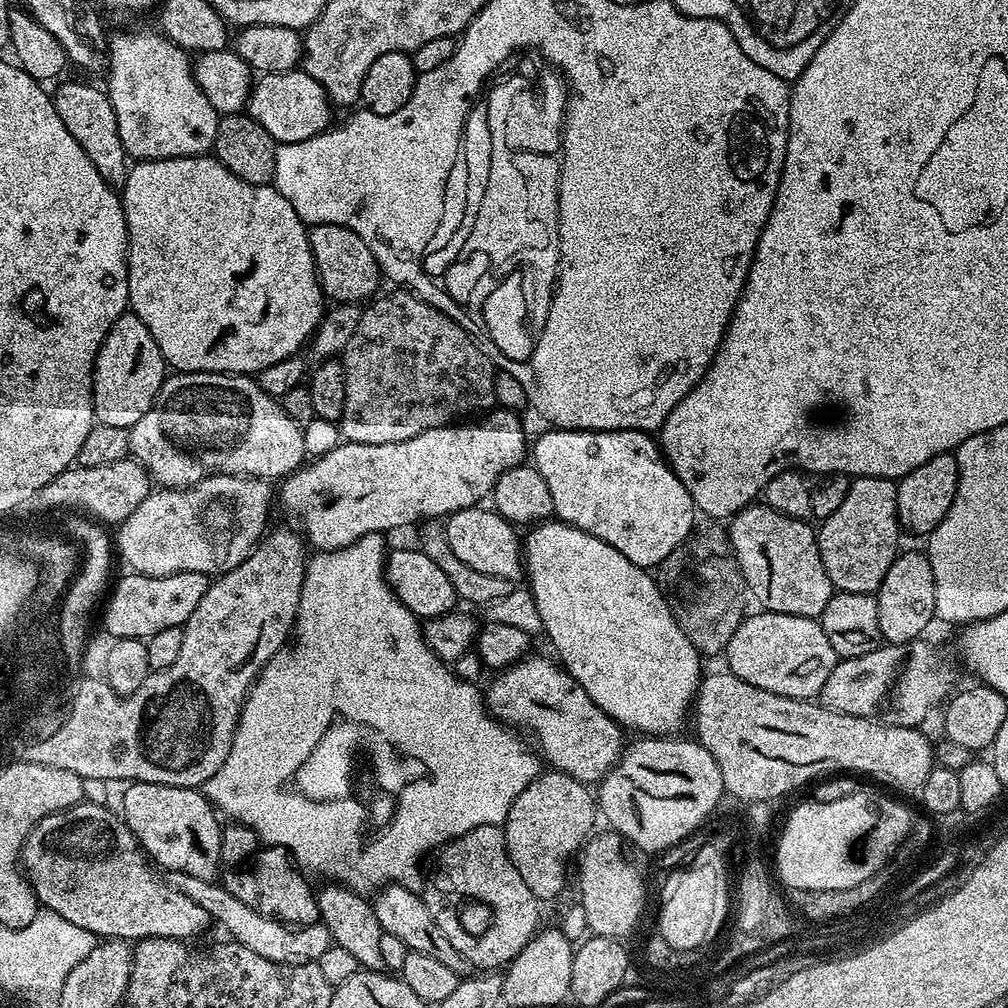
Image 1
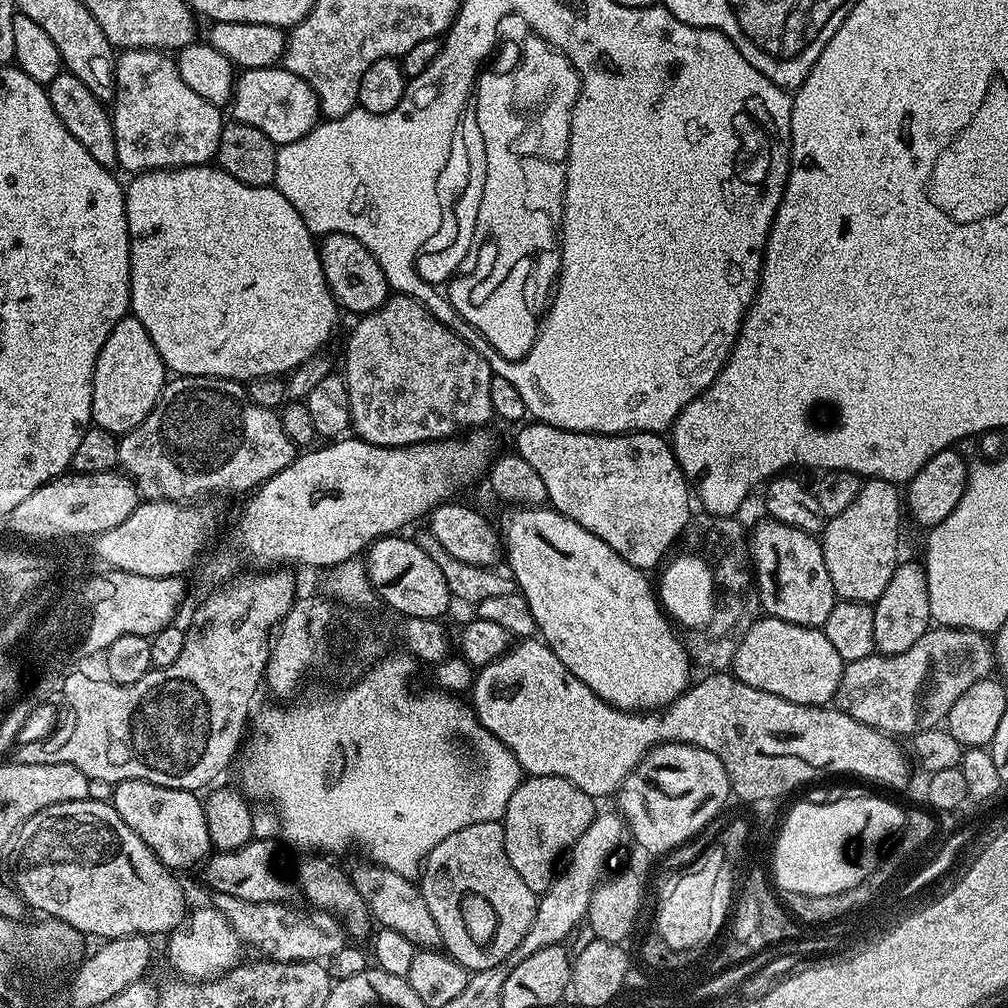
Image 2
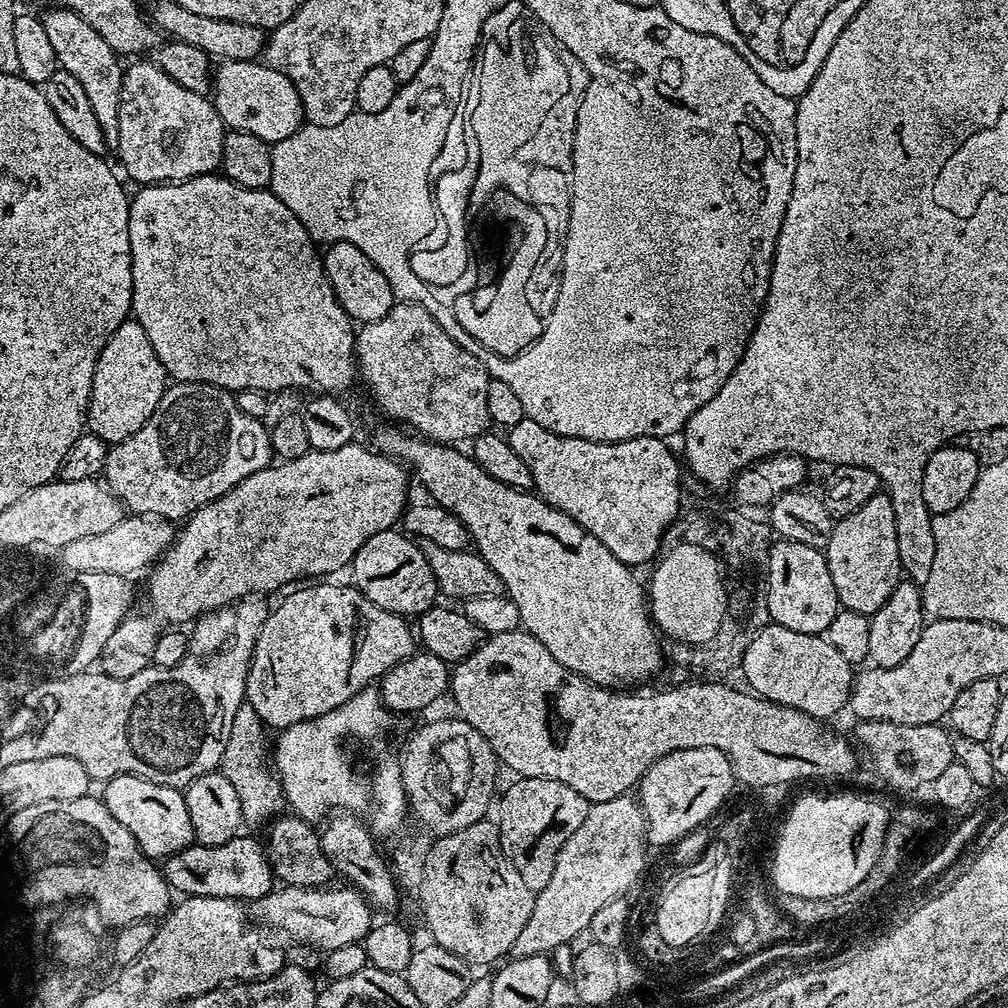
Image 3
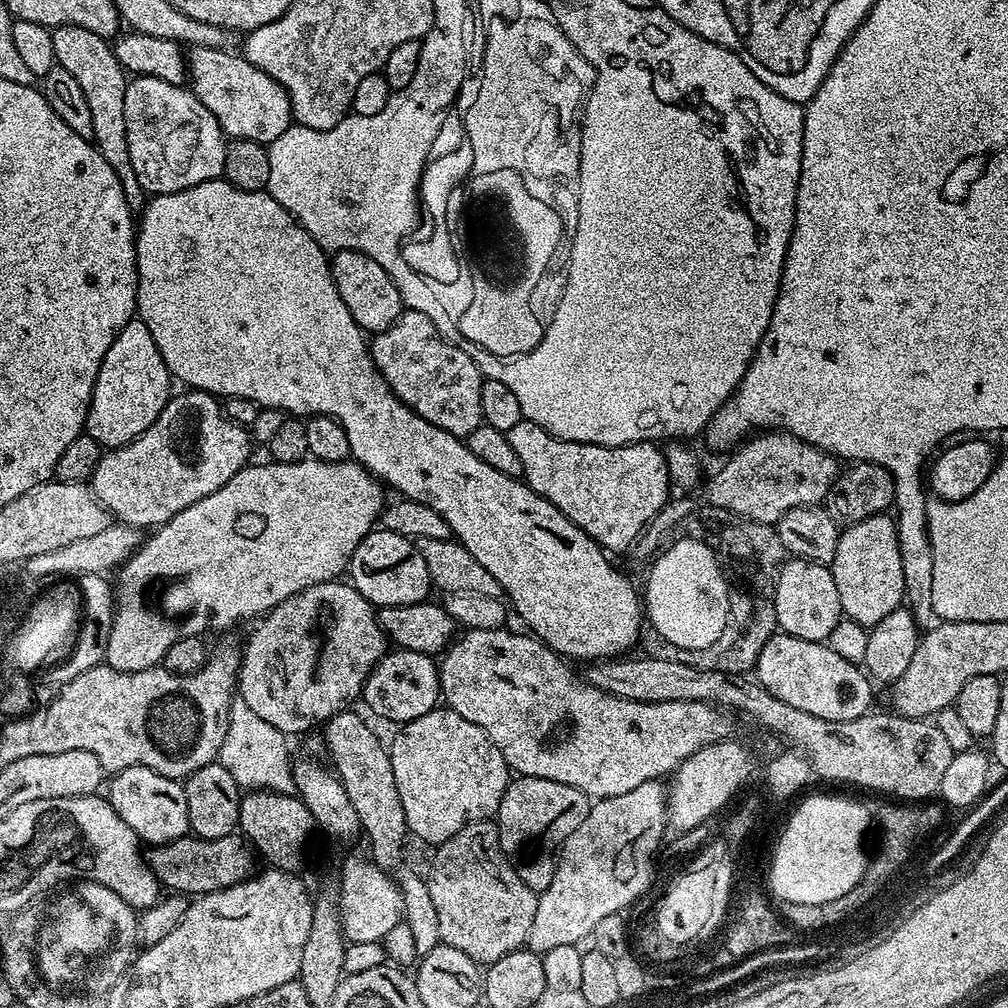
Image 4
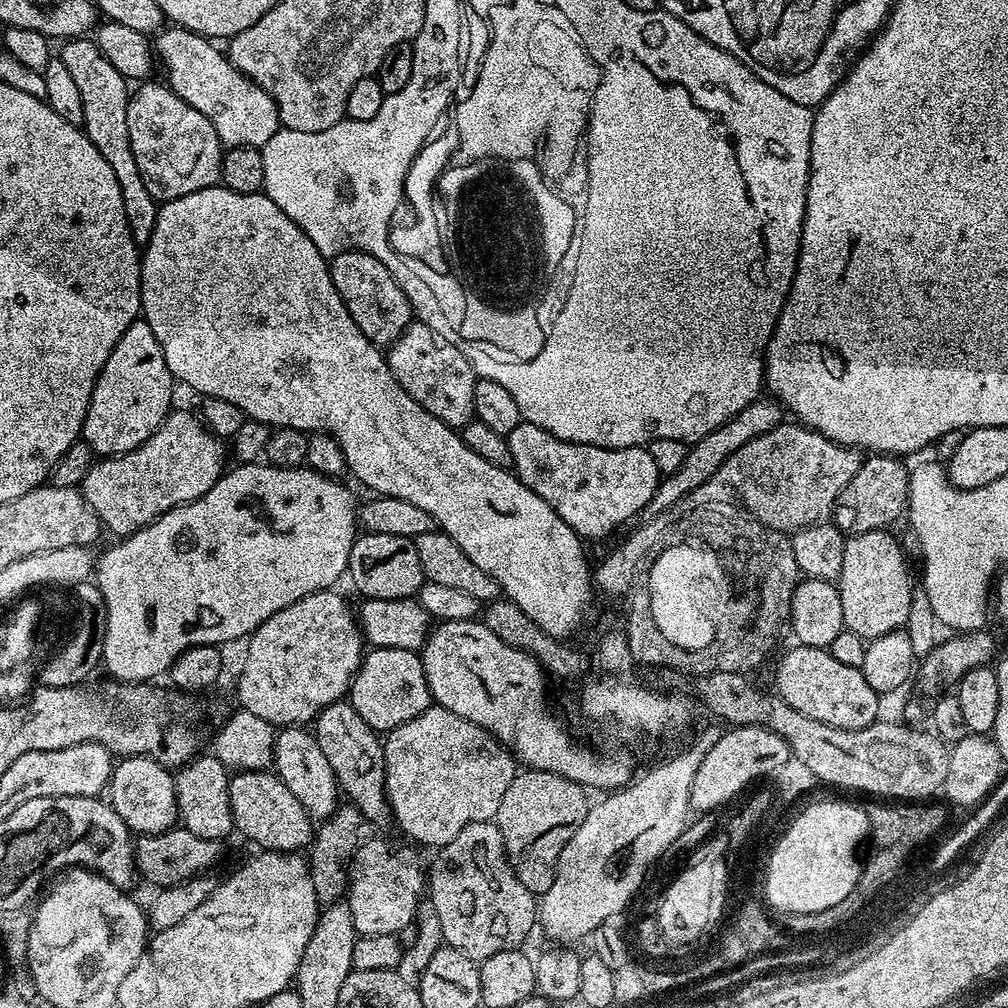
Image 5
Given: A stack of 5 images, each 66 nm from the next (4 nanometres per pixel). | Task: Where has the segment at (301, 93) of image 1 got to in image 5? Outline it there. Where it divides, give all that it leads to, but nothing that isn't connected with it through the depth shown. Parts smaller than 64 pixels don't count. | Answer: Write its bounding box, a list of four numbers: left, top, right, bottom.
[154,26,282,149]

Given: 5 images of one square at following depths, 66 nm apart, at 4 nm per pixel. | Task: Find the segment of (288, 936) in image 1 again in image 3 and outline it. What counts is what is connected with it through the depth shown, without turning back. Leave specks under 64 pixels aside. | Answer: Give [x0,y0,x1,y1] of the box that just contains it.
[251,887,374,953]

